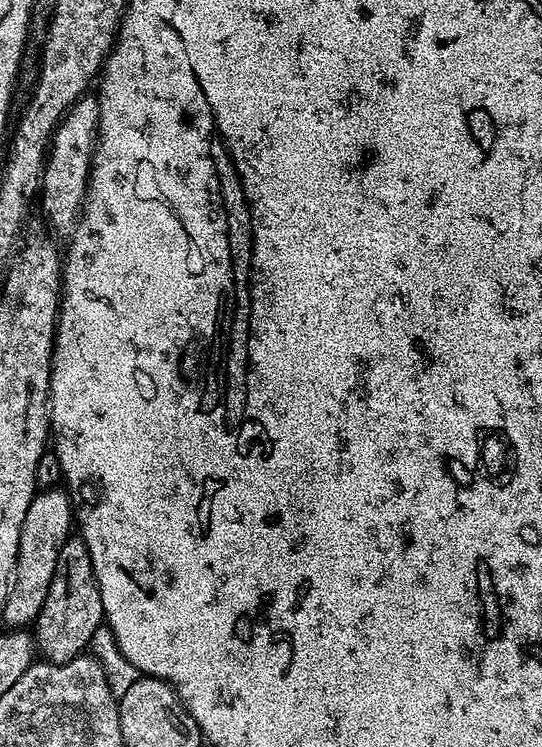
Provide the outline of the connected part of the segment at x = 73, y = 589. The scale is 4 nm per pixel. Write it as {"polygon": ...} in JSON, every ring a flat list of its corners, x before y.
{"polygon":[[79,534,69,535,67,542,58,550,58,566,54,570,54,578,50,582,50,590,46,594,46,602,42,602,42,610,34,621,34,639,36,651,49,664,65,664,81,655,91,645,94,632,105,623,102,594,94,574,94,566,90,562,90,550]]}

